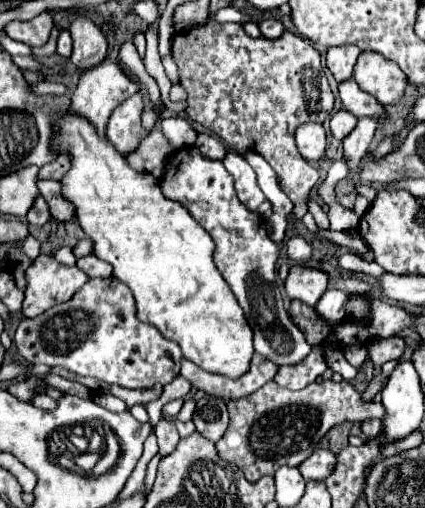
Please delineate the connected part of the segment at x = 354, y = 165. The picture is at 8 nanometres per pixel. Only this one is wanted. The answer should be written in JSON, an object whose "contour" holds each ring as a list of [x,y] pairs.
{"contour":[[[362,117],[354,131],[344,137],[344,155],[350,159],[350,175],[356,177],[360,171],[360,161],[368,153],[368,145],[374,137],[374,131],[378,129],[376,117]]]}

